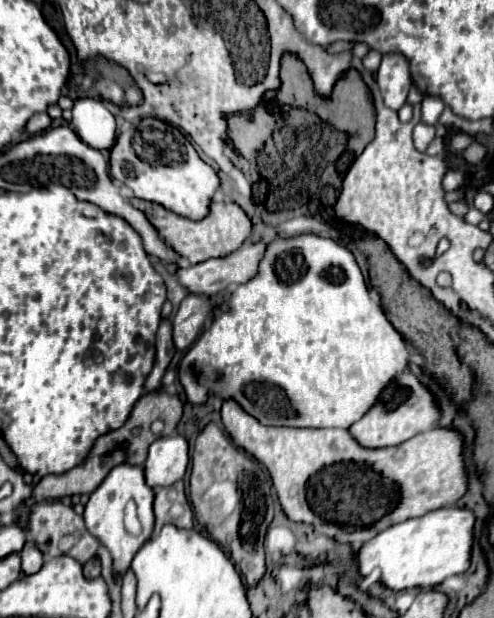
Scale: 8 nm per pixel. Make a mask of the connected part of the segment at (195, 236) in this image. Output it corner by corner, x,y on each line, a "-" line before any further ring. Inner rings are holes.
130,199
130,203
146,213
148,221
158,229
162,239
184,259
188,259
192,265
202,263
206,259
214,257
226,257
230,251
236,251
242,247
242,243
250,237
252,233
252,221
244,213
242,207
236,203
212,203
210,205
210,215
204,217
202,221
190,221
184,217
178,217
176,213
164,209
162,205
156,205
152,201
142,201
142,199

